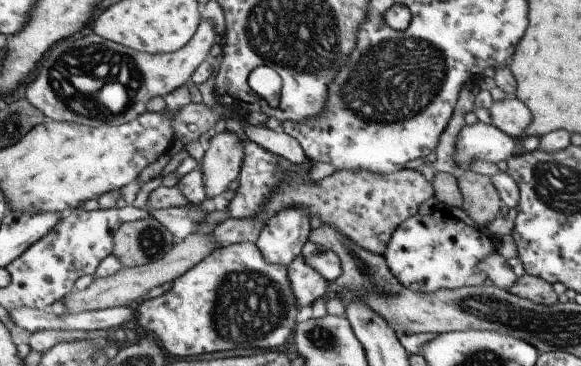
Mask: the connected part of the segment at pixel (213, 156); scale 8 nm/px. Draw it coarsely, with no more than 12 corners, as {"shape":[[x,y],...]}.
{"shape":[[212,133],[201,162],[208,197],[239,180],[246,143]]}

